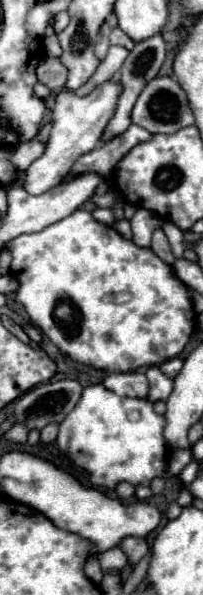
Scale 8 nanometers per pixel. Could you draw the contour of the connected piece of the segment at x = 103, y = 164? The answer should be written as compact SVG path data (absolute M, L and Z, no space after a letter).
M131 125L125 133L113 137L111 141L105 141L105 143L99 143L93 151L81 155L69 175L81 175L85 171L95 171L95 173L101 173L105 179L109 179L113 175L113 169L115 165L139 143L143 141L149 141L151 139L151 133L147 133L147 129L139 127L139 125Z

